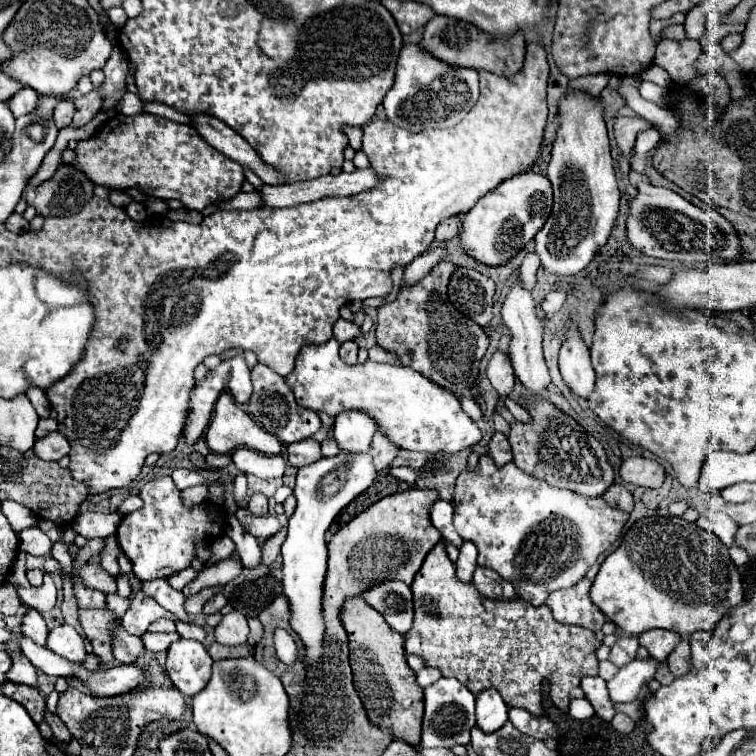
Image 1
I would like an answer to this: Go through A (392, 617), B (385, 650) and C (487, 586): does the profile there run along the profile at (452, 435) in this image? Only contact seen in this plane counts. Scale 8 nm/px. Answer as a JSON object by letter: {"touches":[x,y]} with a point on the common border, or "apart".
{"A":"apart","B":"apart","C":"apart"}

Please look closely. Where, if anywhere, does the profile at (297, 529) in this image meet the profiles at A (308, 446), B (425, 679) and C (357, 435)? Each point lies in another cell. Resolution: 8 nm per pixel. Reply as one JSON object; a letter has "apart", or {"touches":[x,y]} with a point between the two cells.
{"A":{"touches":[311,463]},"B":"apart","C":{"touches":[354,451]}}

